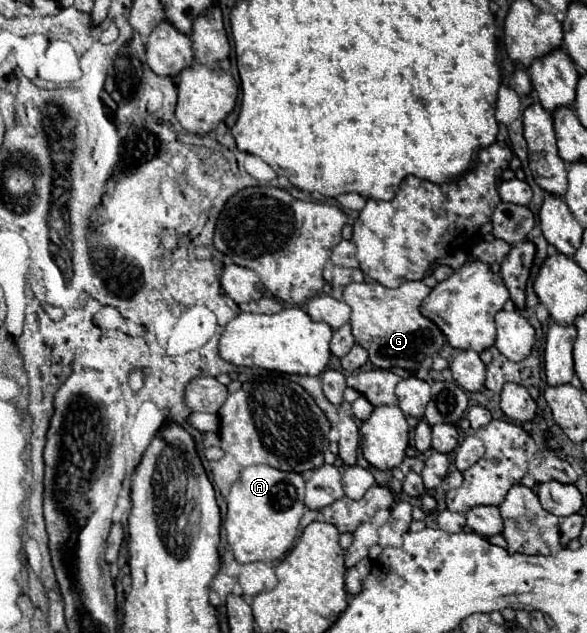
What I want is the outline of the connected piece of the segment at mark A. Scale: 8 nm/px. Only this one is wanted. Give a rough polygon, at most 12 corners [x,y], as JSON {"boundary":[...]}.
{"boundary":[[241,471],[221,523],[239,563],[293,547],[305,479]]}

